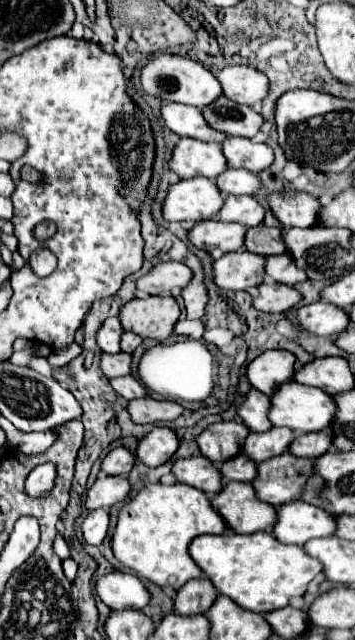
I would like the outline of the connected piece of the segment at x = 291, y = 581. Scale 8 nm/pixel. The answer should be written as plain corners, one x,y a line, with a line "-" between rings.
228,530
220,536
196,536
190,542
190,556
200,566
200,570
212,580
212,584
220,594
232,598
240,608
260,612
260,614
288,606
288,600
294,596
302,596
306,592
308,582
322,572
322,564
310,558
300,546
282,544
270,532
254,532
244,536

